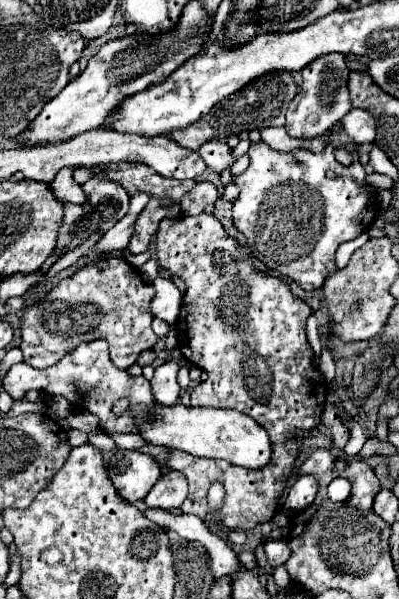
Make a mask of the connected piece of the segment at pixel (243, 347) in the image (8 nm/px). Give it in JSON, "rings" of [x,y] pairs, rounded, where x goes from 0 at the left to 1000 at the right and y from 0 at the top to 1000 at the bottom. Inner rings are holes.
{"rings":[[[504,354],[494,361],[459,361],[449,367],[404,367],[393,387],[393,427],[398,444],[414,447],[429,461],[449,461],[469,474],[469,487],[459,497],[459,521],[444,531],[444,568],[454,591],[489,608],[494,614],[519,621],[519,634],[499,641],[479,654],[479,678],[534,678],[534,681],[584,681],[619,694],[629,694],[649,711],[659,711],[674,725],[684,761],[679,771],[654,785],[594,781],[559,768],[489,765],[449,751],[429,751],[409,785],[459,788],[474,805],[474,825],[454,841],[459,858],[499,861],[519,878],[559,875],[579,885],[634,885],[639,878],[674,871],[699,845],[699,831],[714,821],[714,805],[734,795],[734,775],[754,755],[754,741],[744,741],[749,721],[779,721],[805,708],[805,688],[815,678],[815,648],[820,638],[810,624],[784,608],[784,584],[774,578],[764,558],[764,538],[784,521],[759,501],[749,501],[724,474],[704,464],[684,464],[674,457],[644,454],[634,441],[609,441],[604,411],[589,397],[569,394],[559,374]],[[534,805],[554,805],[564,811],[559,841],[529,858],[519,845],[519,818]]]}

